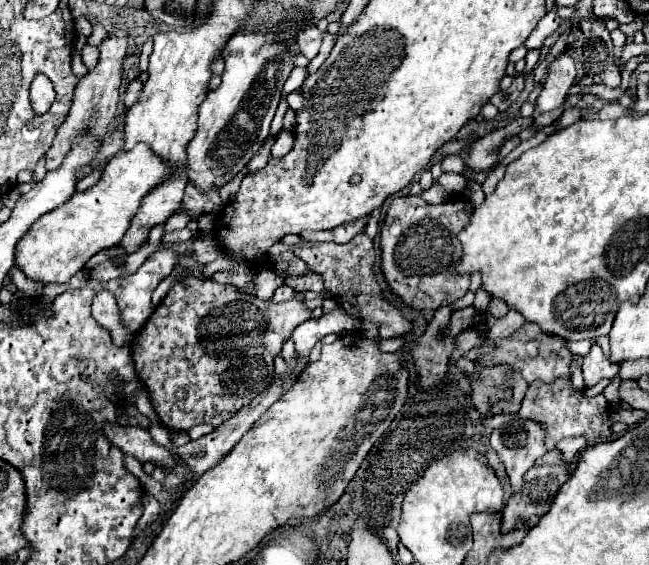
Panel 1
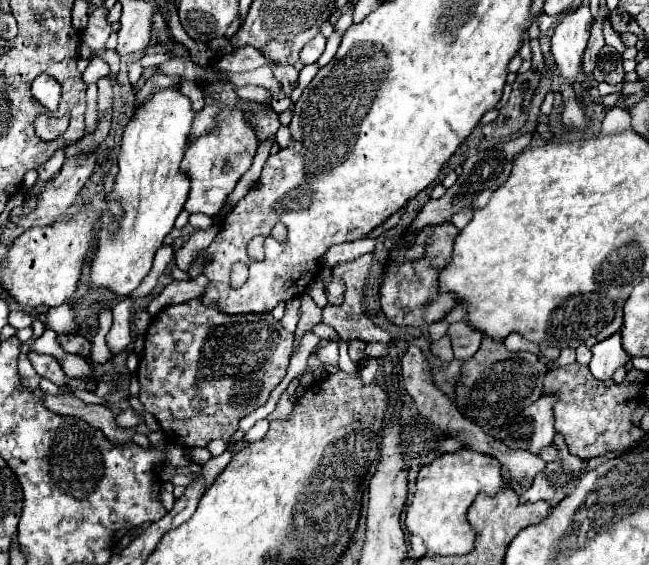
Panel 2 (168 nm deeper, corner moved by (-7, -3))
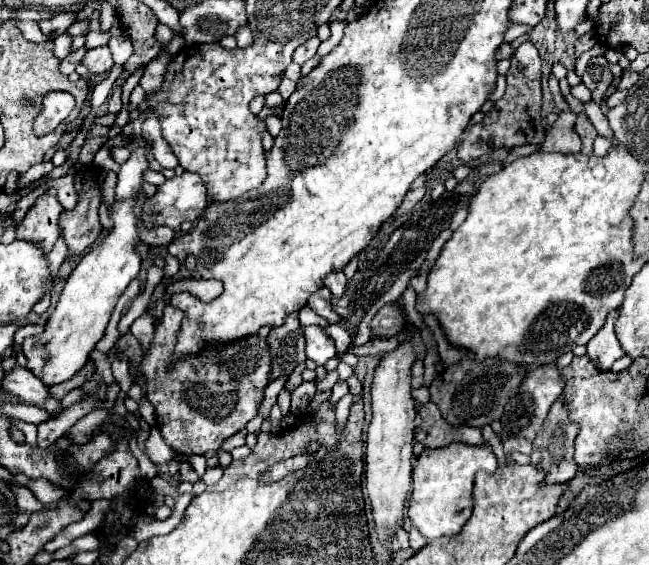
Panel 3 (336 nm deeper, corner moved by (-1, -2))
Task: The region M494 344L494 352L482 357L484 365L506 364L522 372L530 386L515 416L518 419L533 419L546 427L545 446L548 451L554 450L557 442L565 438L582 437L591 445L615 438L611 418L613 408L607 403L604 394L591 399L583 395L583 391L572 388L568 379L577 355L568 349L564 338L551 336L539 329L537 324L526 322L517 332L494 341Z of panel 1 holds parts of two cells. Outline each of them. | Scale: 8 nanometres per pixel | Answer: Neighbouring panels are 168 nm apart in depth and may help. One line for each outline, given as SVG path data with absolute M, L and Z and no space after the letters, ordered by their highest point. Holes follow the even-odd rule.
M526 322L511 336L494 341L494 344L496 345L494 352L482 357L484 365L506 364L521 371L528 383L533 383L535 380L552 383L556 379L569 379L572 363L577 359L577 355L566 346L564 338L544 333L537 324L531 322Z
M556 379L552 383L535 380L528 386L521 409L515 416L518 419L533 419L546 427L545 446L548 451L554 450L557 442L571 437L585 438L592 445L615 438L611 418L613 408L607 402L602 393L592 399L583 395L583 391L572 388L568 379Z

